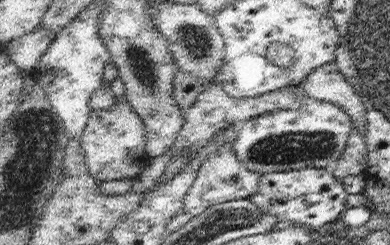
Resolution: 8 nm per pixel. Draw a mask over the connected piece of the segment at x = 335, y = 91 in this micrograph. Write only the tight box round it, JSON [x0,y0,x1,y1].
[303,60,367,138]

